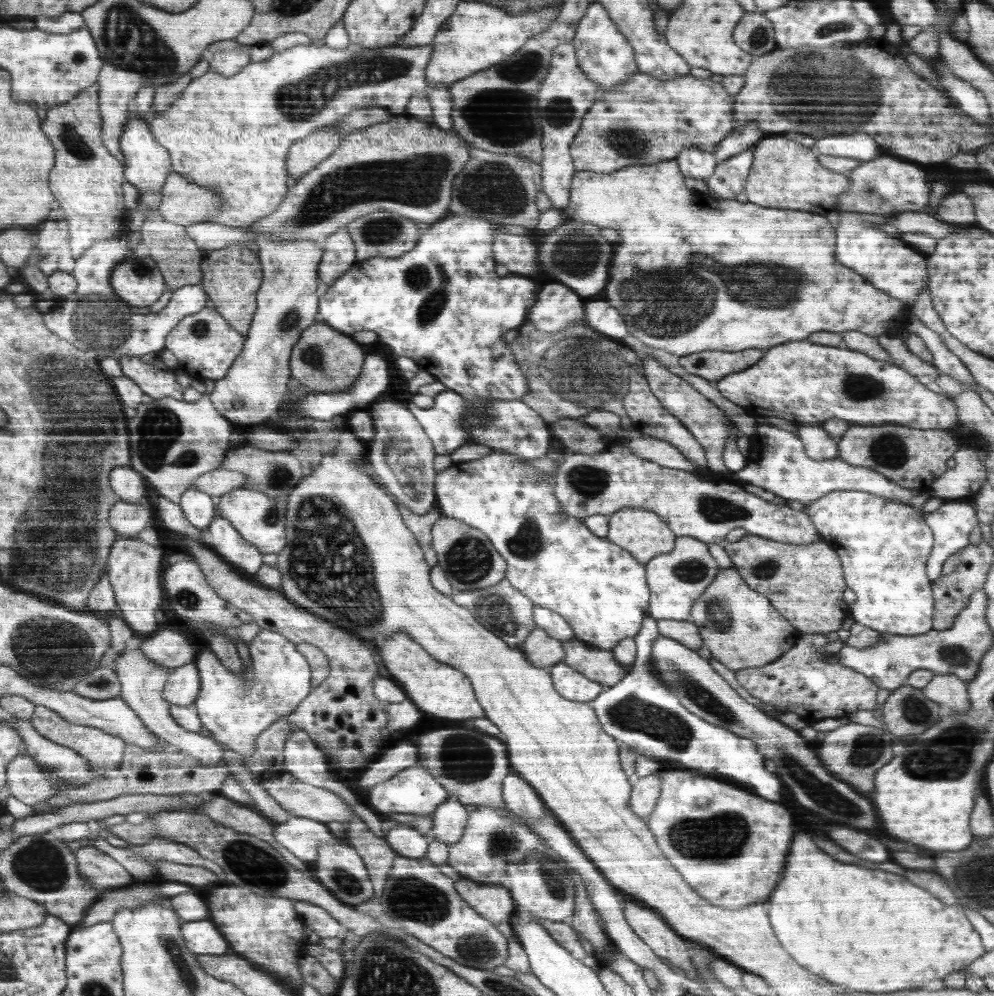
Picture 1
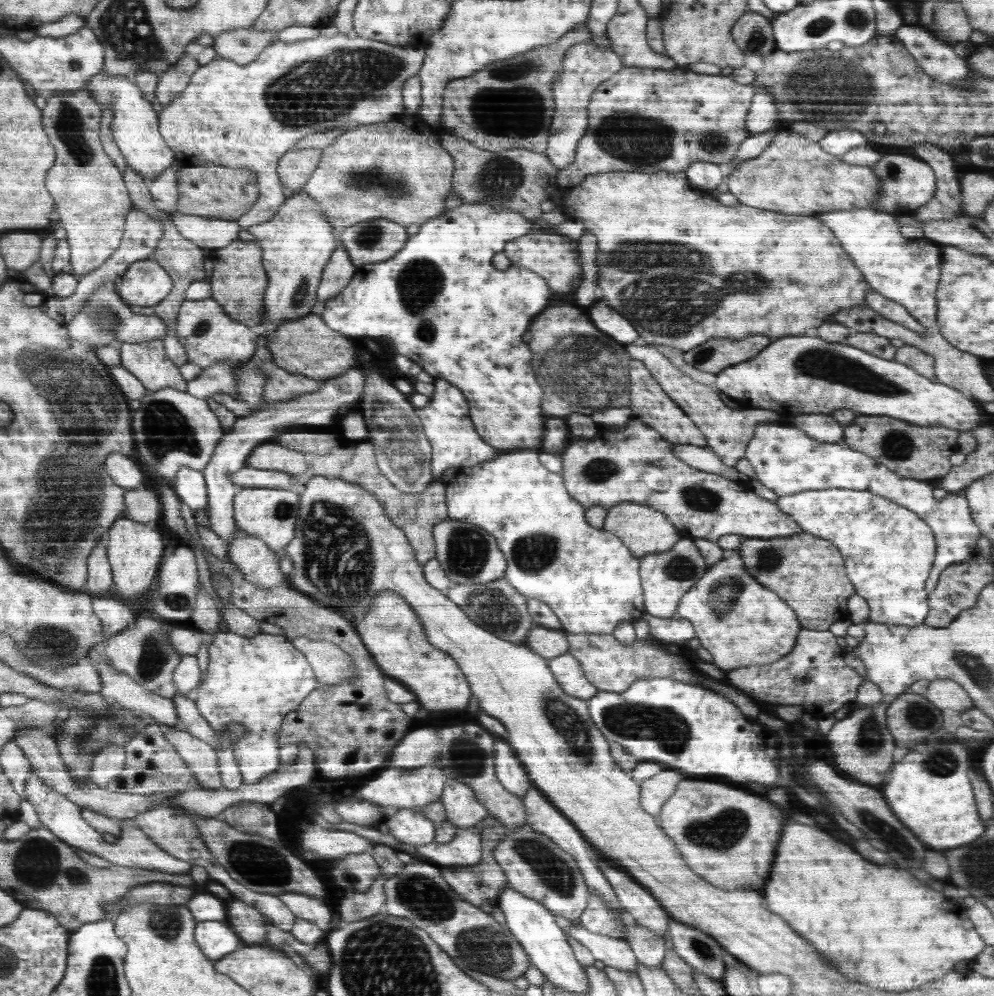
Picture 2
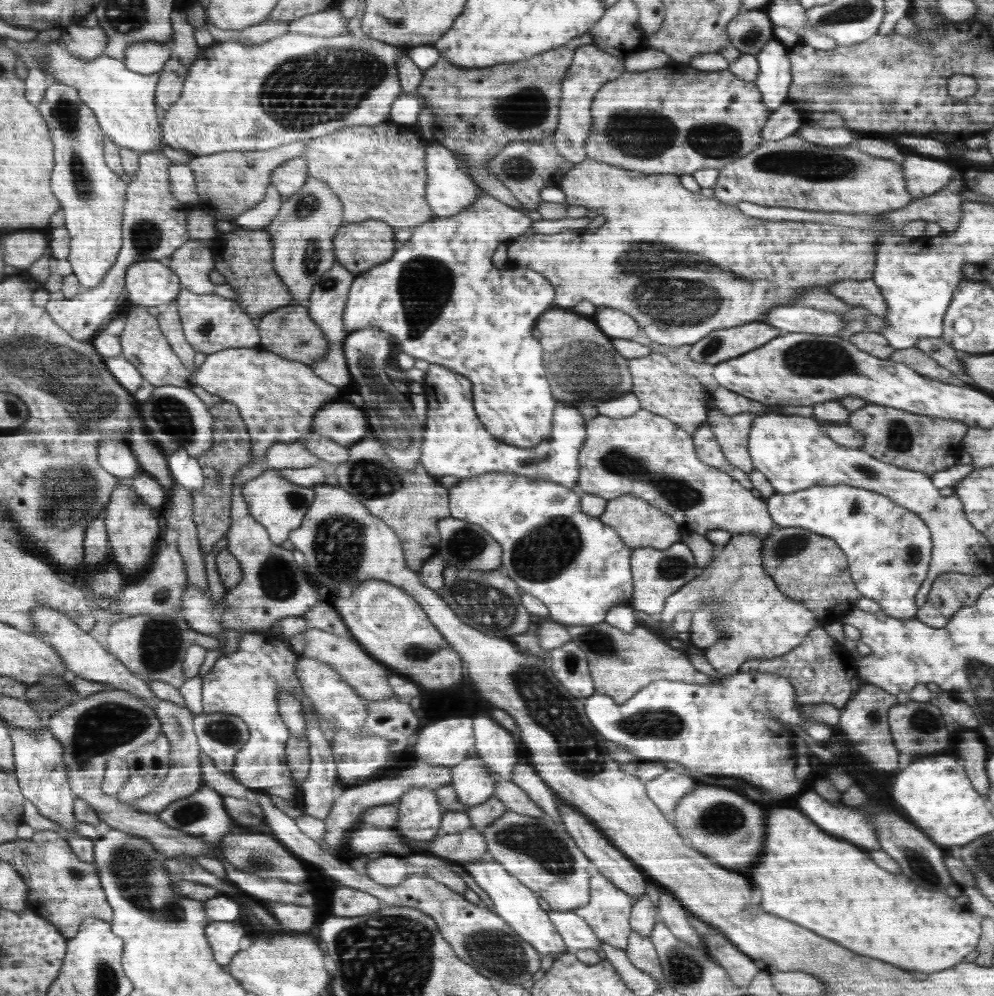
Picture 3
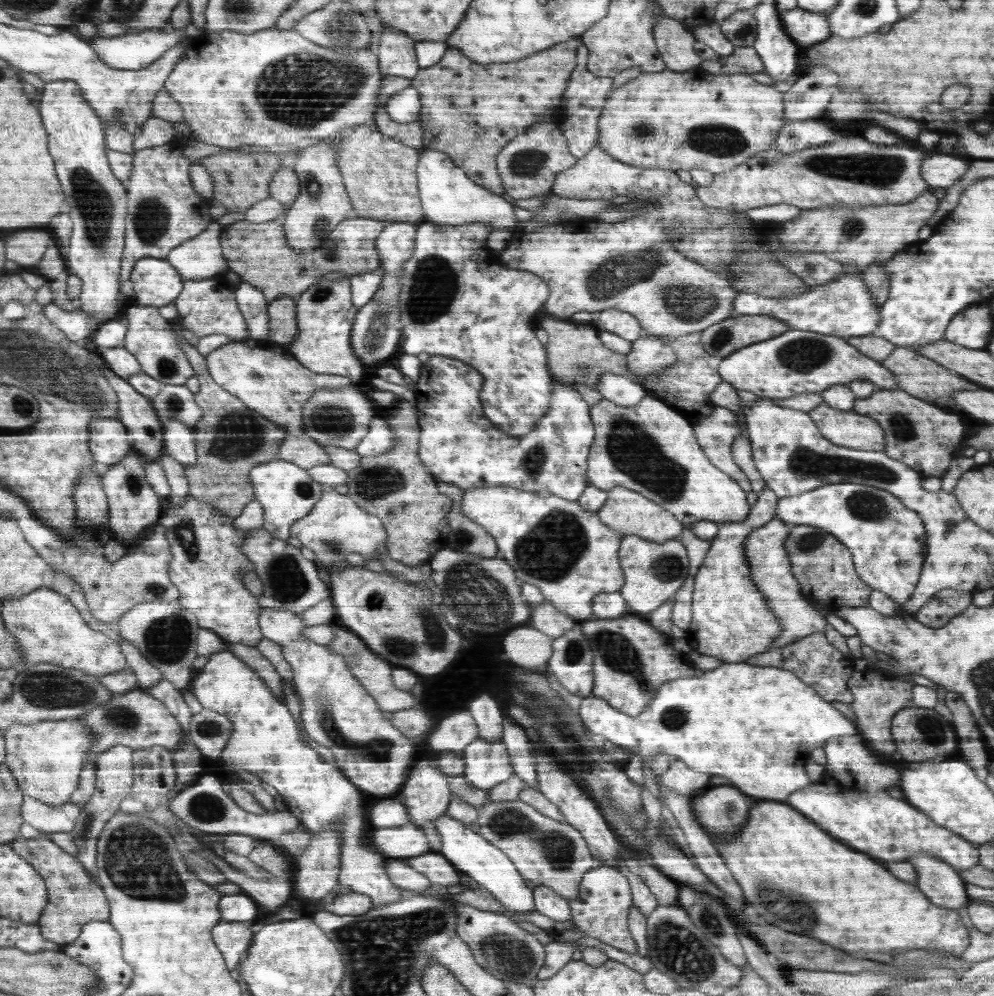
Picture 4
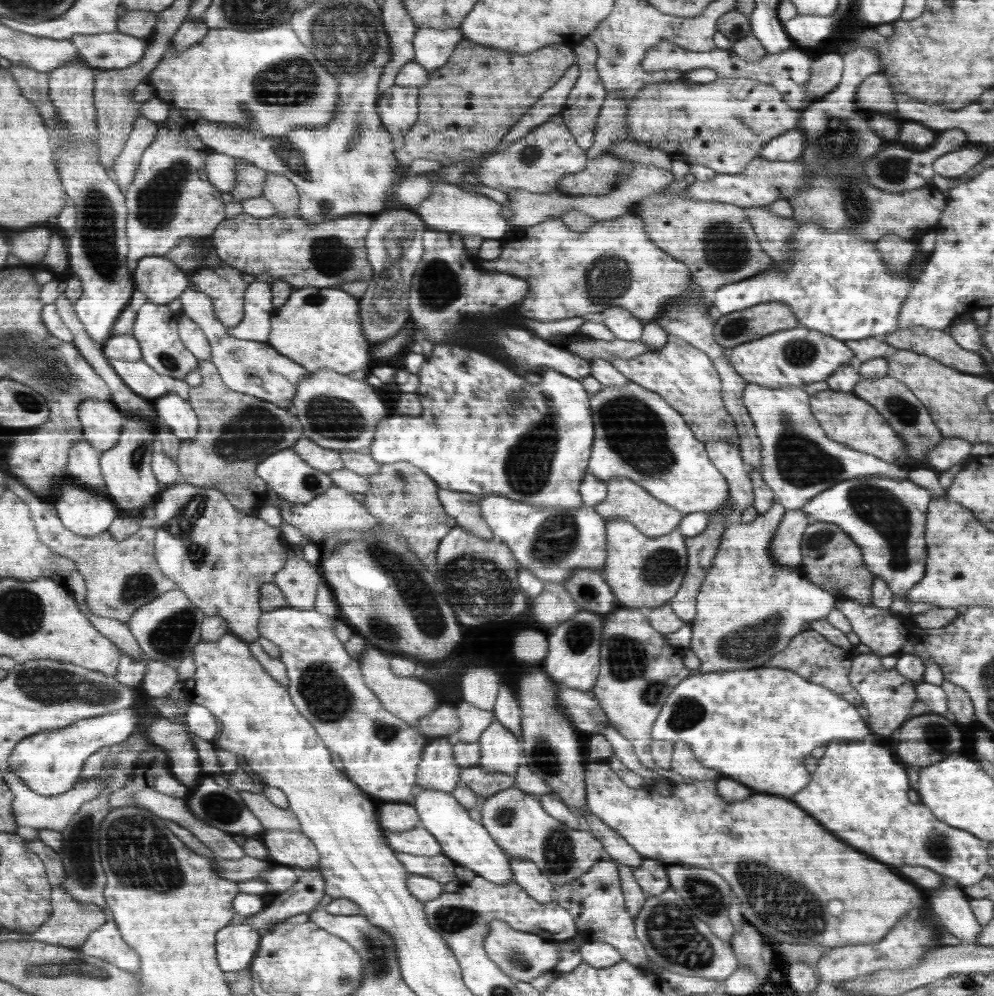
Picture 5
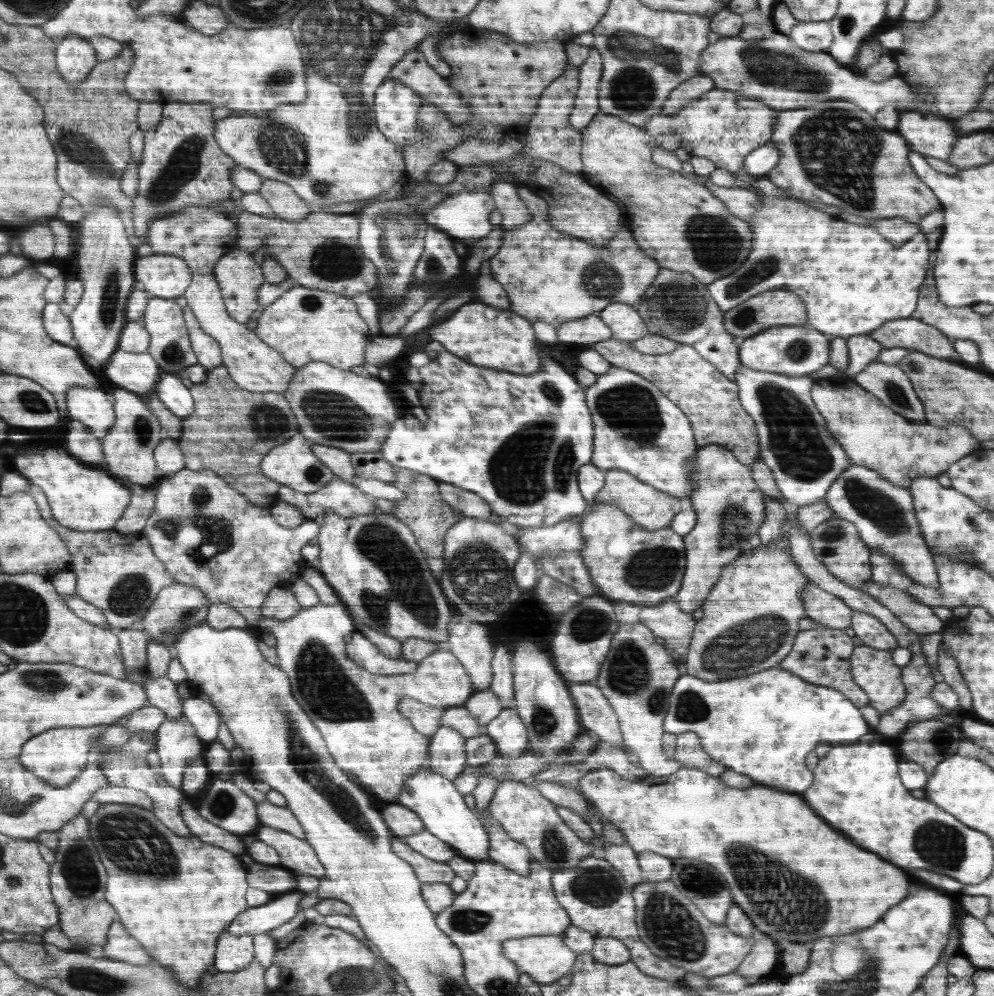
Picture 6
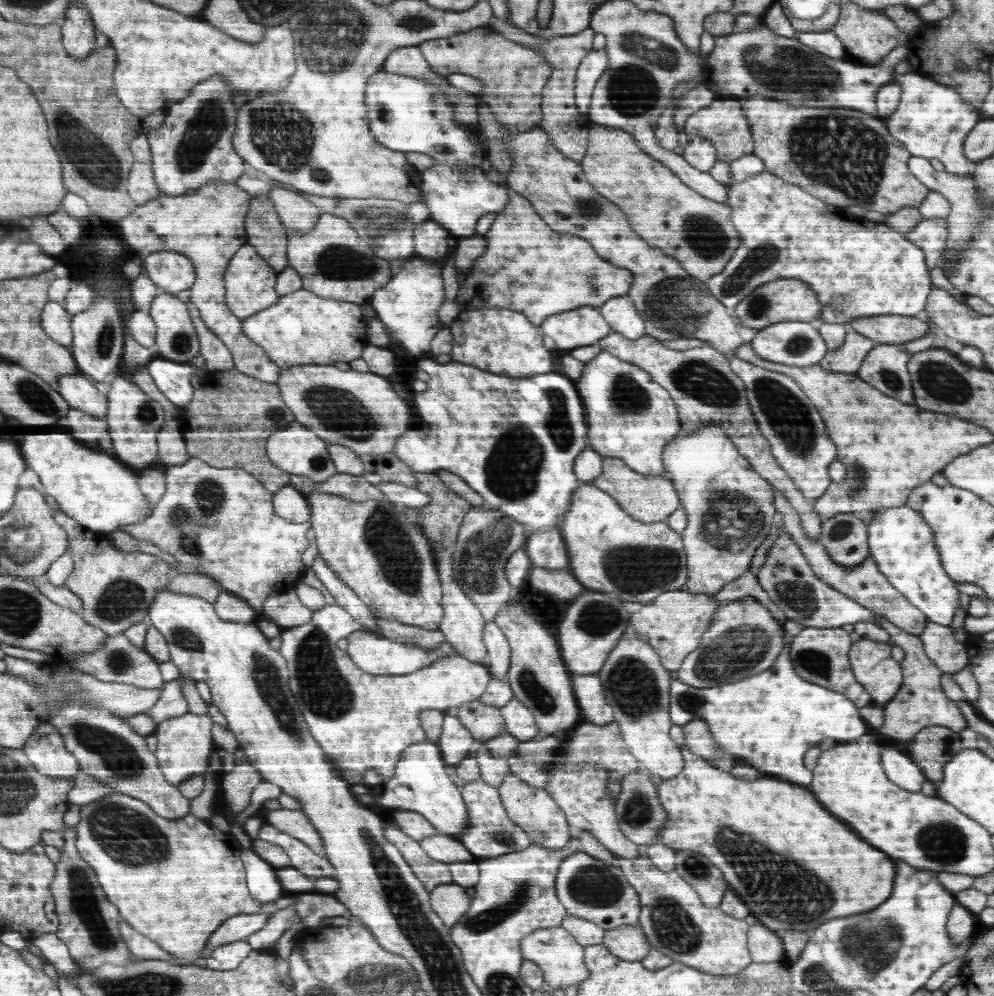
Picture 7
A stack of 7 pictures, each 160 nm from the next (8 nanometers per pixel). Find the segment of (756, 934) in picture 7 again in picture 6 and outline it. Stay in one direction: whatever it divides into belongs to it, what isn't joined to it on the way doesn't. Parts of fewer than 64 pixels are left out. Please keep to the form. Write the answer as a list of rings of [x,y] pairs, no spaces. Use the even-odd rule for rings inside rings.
[[[766,937],[755,941],[750,953],[736,970],[740,976],[746,980],[750,978],[760,979],[771,973],[780,980],[789,978],[785,966],[780,959],[781,949],[778,944],[771,938]]]

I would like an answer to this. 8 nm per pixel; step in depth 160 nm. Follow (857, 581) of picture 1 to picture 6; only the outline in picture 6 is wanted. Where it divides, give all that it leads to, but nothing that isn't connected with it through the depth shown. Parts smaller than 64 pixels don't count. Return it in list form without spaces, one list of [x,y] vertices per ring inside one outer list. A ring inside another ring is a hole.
[[[850,465],[839,474],[823,501],[835,512],[834,519],[855,523],[868,549],[892,557],[914,582],[932,589],[940,587],[938,566],[915,514],[915,496],[910,486],[898,486],[866,466]]]

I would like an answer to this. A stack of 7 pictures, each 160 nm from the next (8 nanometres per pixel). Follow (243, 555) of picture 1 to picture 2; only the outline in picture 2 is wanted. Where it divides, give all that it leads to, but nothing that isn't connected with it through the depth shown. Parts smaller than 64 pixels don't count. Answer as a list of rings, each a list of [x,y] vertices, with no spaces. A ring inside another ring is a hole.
[[[361,366],[352,367],[344,374],[324,381],[318,390],[303,394],[302,397],[269,404],[262,409],[256,410],[256,412],[252,412],[247,417],[238,416],[230,432],[224,433],[218,448],[214,452],[214,456],[211,458],[211,462],[206,468],[201,470],[207,488],[208,528],[230,544],[235,537],[237,527],[233,517],[233,501],[236,494],[242,489],[241,486],[234,484],[234,481],[230,480],[230,475],[233,472],[238,472],[246,465],[247,458],[253,448],[281,435],[286,431],[284,428],[291,430],[308,428],[308,426],[324,426],[330,420],[335,420],[334,417],[338,412],[344,410],[342,406],[350,406],[350,404],[354,404],[360,398],[362,390],[364,390],[366,375],[365,370]]]

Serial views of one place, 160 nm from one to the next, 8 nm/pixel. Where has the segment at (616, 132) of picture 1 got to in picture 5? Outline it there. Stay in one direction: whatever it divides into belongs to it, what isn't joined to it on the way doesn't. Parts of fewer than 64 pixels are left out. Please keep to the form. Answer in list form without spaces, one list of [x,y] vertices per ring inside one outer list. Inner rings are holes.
[[[681,78],[649,84],[628,101],[627,139],[660,149],[670,155],[671,160],[684,160],[689,165],[703,164],[720,174],[740,174],[754,161],[768,141],[782,136],[796,127],[801,110],[788,106],[786,99],[771,83],[758,82],[750,78],[721,78],[708,84],[685,82]]]

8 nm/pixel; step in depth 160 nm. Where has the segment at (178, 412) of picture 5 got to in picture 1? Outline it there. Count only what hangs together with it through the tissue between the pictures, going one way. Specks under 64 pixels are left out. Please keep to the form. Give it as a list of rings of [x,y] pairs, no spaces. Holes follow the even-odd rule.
[[[192,484],[183,494],[179,505],[189,523],[198,530],[206,532],[207,526],[212,522],[215,515],[214,501],[214,498],[204,494]]]

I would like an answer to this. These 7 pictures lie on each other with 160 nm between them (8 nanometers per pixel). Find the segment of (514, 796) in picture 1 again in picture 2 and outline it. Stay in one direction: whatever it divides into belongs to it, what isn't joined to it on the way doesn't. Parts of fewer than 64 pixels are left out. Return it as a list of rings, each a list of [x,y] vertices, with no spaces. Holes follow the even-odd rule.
[[[494,736],[494,771],[500,784],[522,800],[533,785],[511,746],[500,737]]]

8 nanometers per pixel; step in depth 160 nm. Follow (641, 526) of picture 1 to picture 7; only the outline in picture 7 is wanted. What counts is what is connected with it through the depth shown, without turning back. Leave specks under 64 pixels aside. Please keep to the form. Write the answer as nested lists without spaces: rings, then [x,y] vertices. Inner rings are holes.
[[[616,457],[603,458],[602,472],[592,483],[607,492],[606,494],[614,498],[620,507],[640,522],[664,521],[683,504],[674,483],[666,475],[642,474],[640,471],[632,470],[627,463]]]

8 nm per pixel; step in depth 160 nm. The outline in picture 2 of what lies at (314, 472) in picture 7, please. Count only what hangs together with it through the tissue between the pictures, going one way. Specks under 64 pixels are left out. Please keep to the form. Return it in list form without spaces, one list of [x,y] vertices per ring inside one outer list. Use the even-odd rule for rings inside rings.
[[[242,487],[233,501],[233,517],[236,526],[244,532],[248,532],[261,538],[270,550],[277,553],[295,538],[299,518],[298,492],[288,489],[277,489],[272,487]]]

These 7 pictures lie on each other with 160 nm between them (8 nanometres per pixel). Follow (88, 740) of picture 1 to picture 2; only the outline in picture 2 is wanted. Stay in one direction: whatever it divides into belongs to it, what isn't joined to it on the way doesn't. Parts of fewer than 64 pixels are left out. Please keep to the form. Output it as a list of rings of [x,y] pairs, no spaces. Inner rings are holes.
[[[107,744],[92,759],[90,777],[96,786],[105,788],[124,771],[125,748],[117,744]]]

